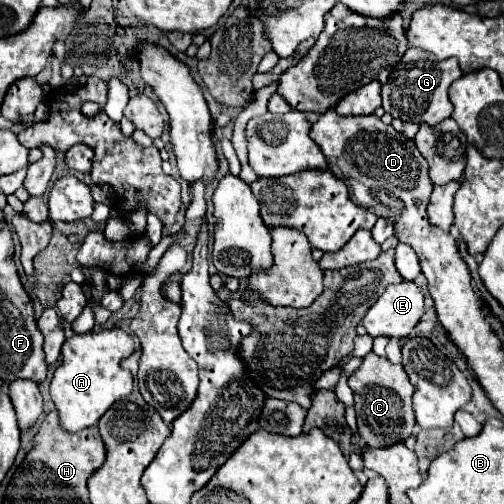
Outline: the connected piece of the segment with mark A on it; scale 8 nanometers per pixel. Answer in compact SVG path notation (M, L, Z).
M109 329L99 333L73 335L63 343L61 365L51 381L51 397L57 405L61 427L75 433L97 425L101 415L133 389L133 377L121 369L121 361L135 351L135 339L123 329Z

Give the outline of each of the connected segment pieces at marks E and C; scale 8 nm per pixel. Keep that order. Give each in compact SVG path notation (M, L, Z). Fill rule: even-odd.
M415 283L389 285L363 317L371 337L407 337L423 317L423 293Z
M369 353L361 367L349 377L349 387L355 395L355 411L359 437L365 447L391 447L395 443L403 443L407 437L415 433L417 421L411 409L413 385L405 375L403 365L393 365L389 359Z

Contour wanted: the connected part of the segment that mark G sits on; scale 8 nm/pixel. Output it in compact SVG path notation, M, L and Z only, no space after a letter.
M407 49L407 53L401 57L401 63L397 63L397 67L393 67L389 81L383 85L383 109L385 113L393 115L395 119L401 121L413 121L417 125L427 123L429 127L439 125L443 119L451 117L453 113L453 105L449 101L449 85L453 81L457 81L463 75L463 71L459 69L457 59L445 59L439 61L435 59L431 53L423 51L423 49Z

